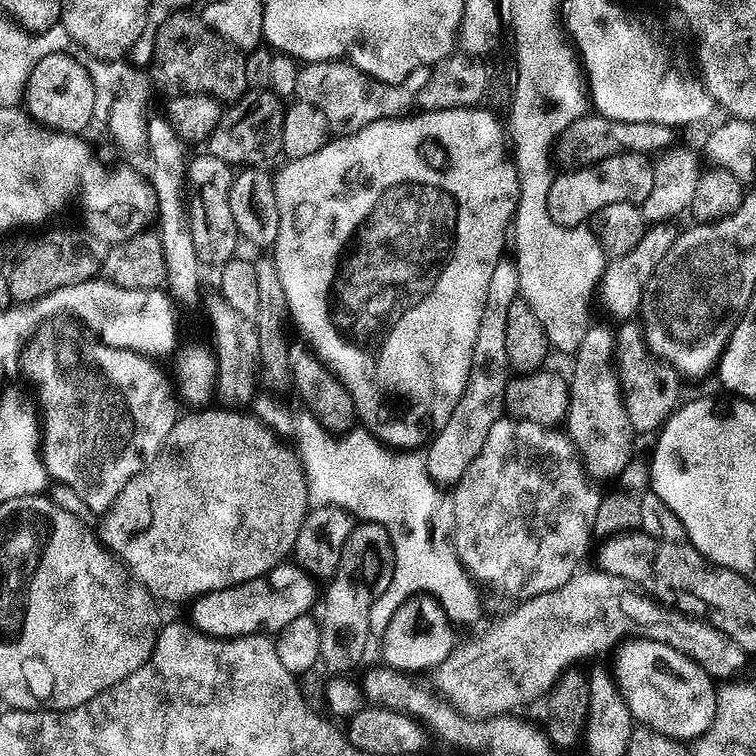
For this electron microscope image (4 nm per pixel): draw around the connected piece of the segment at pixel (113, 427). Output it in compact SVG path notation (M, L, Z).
M92 338L85 344L64 340L49 348L32 347L25 347L22 359L25 370L40 387L42 455L48 475L55 483L70 486L90 510L104 514L118 494L122 494L122 486L156 461L166 442L166 434L170 434L178 418L168 380L151 359L129 348L111 348Z

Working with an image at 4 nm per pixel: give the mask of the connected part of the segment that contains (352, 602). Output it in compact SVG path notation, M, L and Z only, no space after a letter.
M357 523L355 527L352 529L352 533L350 534L350 538L346 538L346 546L342 546L342 558L338 562L338 566L336 567L336 575L331 577L327 581L326 587L328 589L323 589L322 592L322 604L324 600L324 609L321 612L318 612L318 619L320 622L320 627L322 628L322 650L320 651L320 660L322 664L325 664L329 669L327 670L332 674L344 674L349 670L347 668L352 668L356 663L359 662L360 659L364 656L364 647L368 644L368 638L370 639L370 631L368 629L368 615L370 614L371 606L375 599L378 598L380 594L384 590L386 590L387 586L390 585L391 576L394 574L394 550L391 548L390 536L388 536L386 530L378 524L371 523Z

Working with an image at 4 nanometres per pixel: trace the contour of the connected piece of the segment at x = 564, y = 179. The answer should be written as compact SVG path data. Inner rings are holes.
M618 154L597 164L573 167L573 172L564 172L555 177L548 195L548 209L554 222L575 228L591 221L602 206L613 202L630 202L641 205L654 185L653 161L638 154Z

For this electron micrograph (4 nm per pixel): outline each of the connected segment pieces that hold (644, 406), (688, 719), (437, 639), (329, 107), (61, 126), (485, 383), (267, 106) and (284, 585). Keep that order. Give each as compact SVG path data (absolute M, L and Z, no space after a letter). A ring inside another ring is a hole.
M629 318L619 325L616 333L616 371L620 374L620 389L624 395L626 414L630 418L633 433L652 432L664 427L668 415L681 403L680 380L677 372L663 356L656 355L648 344L643 323Z
M629 638L615 649L616 668L614 675L620 687L622 698L630 710L633 721L645 728L653 728L658 734L666 734L675 740L694 742L703 732L710 730L716 713L717 681L702 666L698 666L689 656L666 646L662 642Z
M424 595L424 604L428 604L424 612L408 608L405 602L395 611L385 632L380 636L381 661L385 665L409 673L426 672L424 670L434 670L453 652L456 643L453 625L433 596Z
M323 60L307 62L301 67L296 87L296 100L318 106L326 117L329 129L336 136L352 136L358 130L370 126L370 122L392 120L395 116L411 113L417 107L420 91L430 82L432 68L419 68L414 74L406 74L402 82L382 82L367 76L347 60ZM413 107L413 108L412 108Z
M60 53L42 58L30 74L28 84L24 87L23 107L37 125L63 134L80 134L98 112L96 91L92 75L83 63L79 64L72 55Z
M502 258L490 274L490 290L486 290L486 302L482 310L482 322L478 326L478 338L474 338L474 354L470 358L470 378L466 378L466 390L450 414L450 422L438 430L423 453L429 478L436 486L455 486L466 474L466 466L478 458L490 426L505 415L504 395L510 379L510 365L506 358L506 314L510 302L520 296L518 270L511 259Z
M249 90L239 100L229 103L220 113L218 126L206 141L207 155L222 158L233 166L264 166L271 156L281 155L282 122L285 101L271 90Z
M285 562L258 578L250 578L241 584L197 596L190 604L190 623L199 632L222 640L235 636L278 634L290 626L294 618L309 615L313 611L312 603L318 600L318 588L316 592L315 586L313 577L303 568Z

